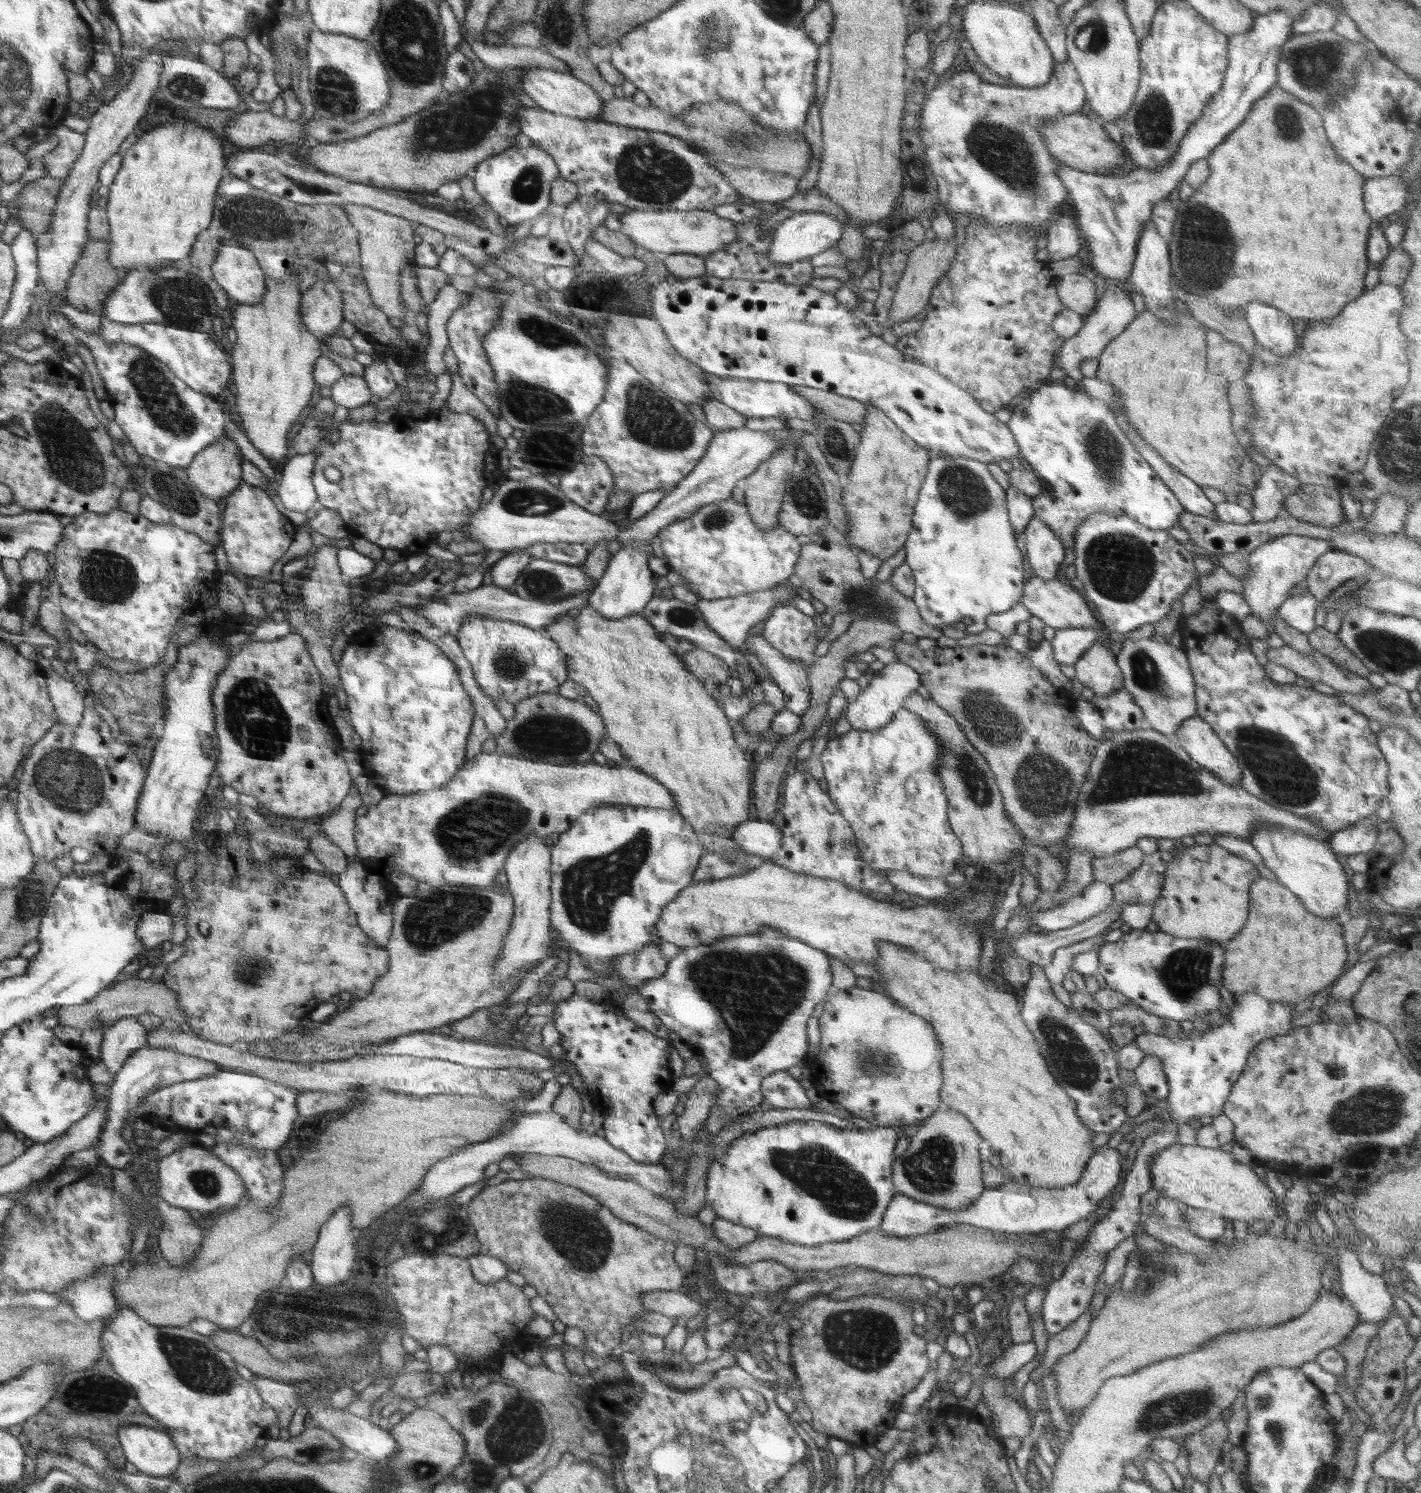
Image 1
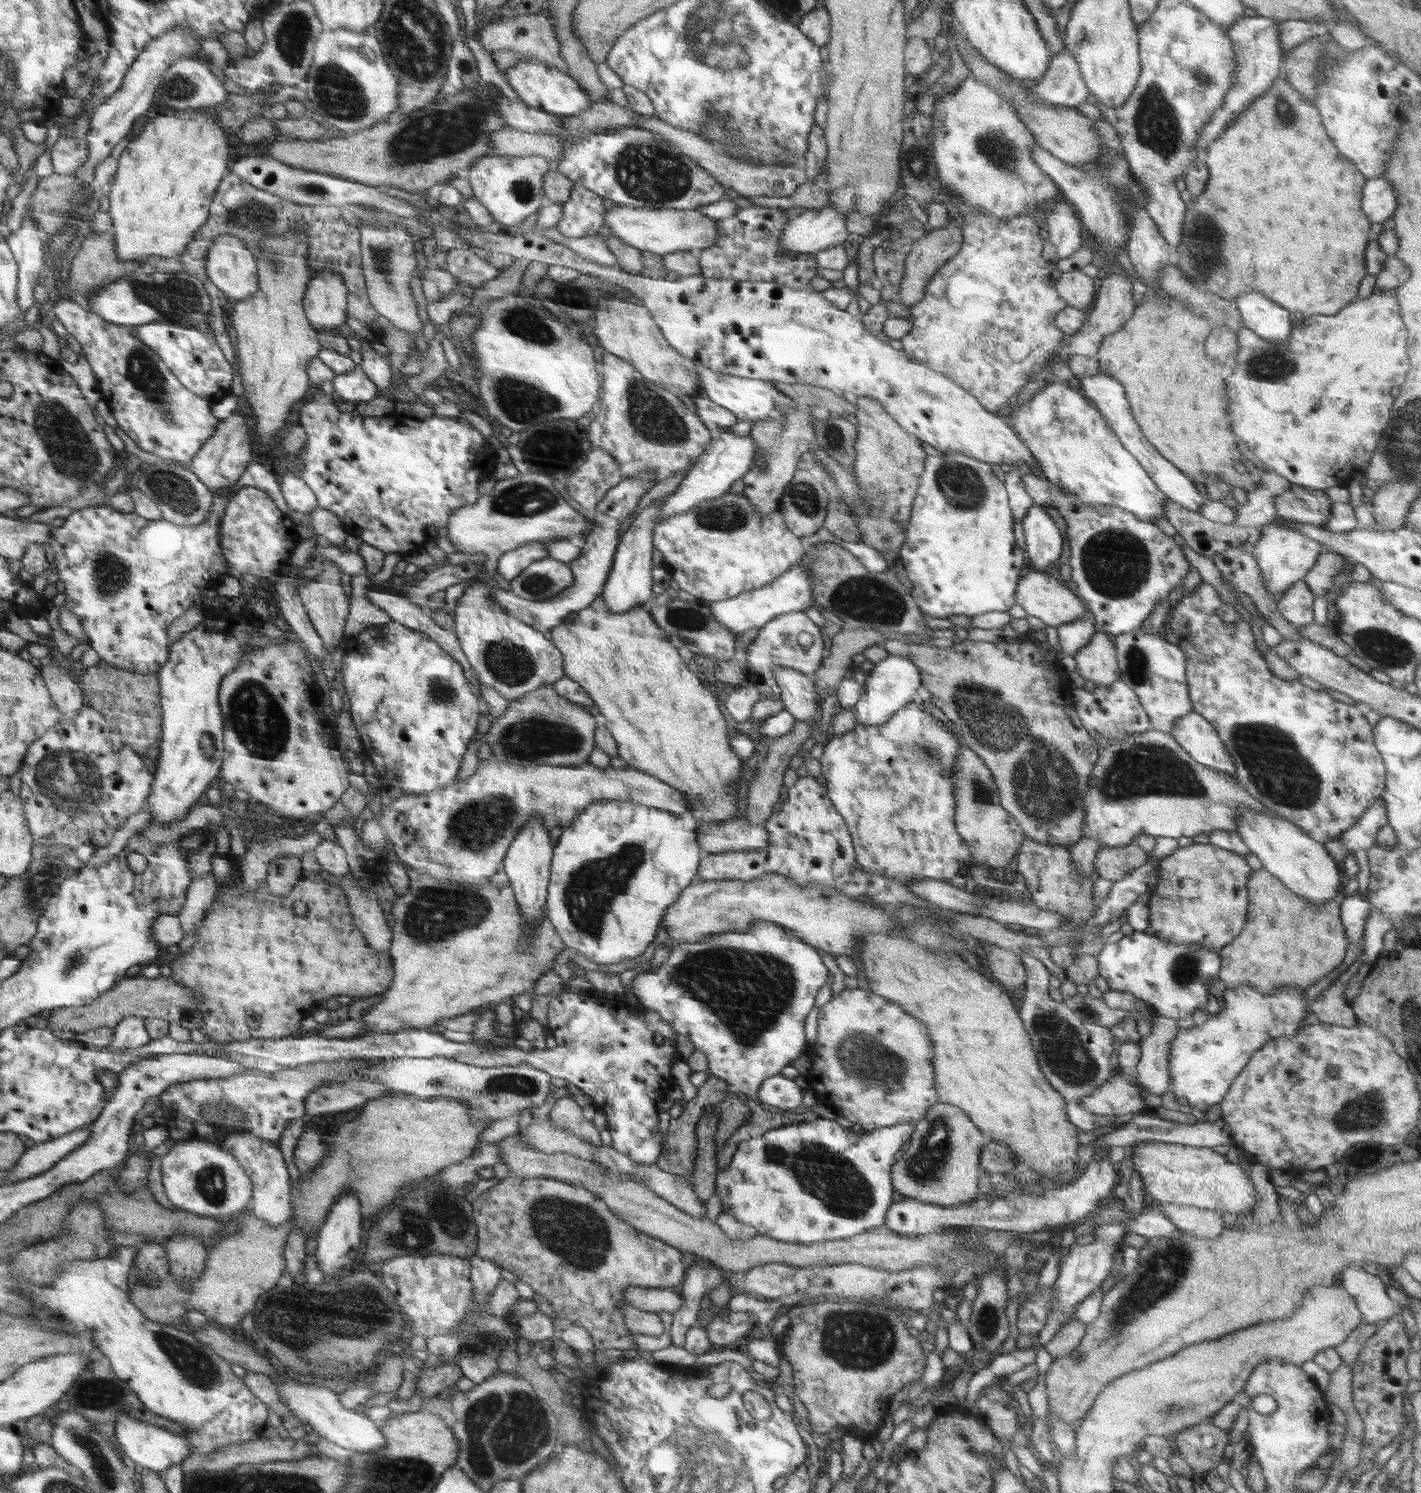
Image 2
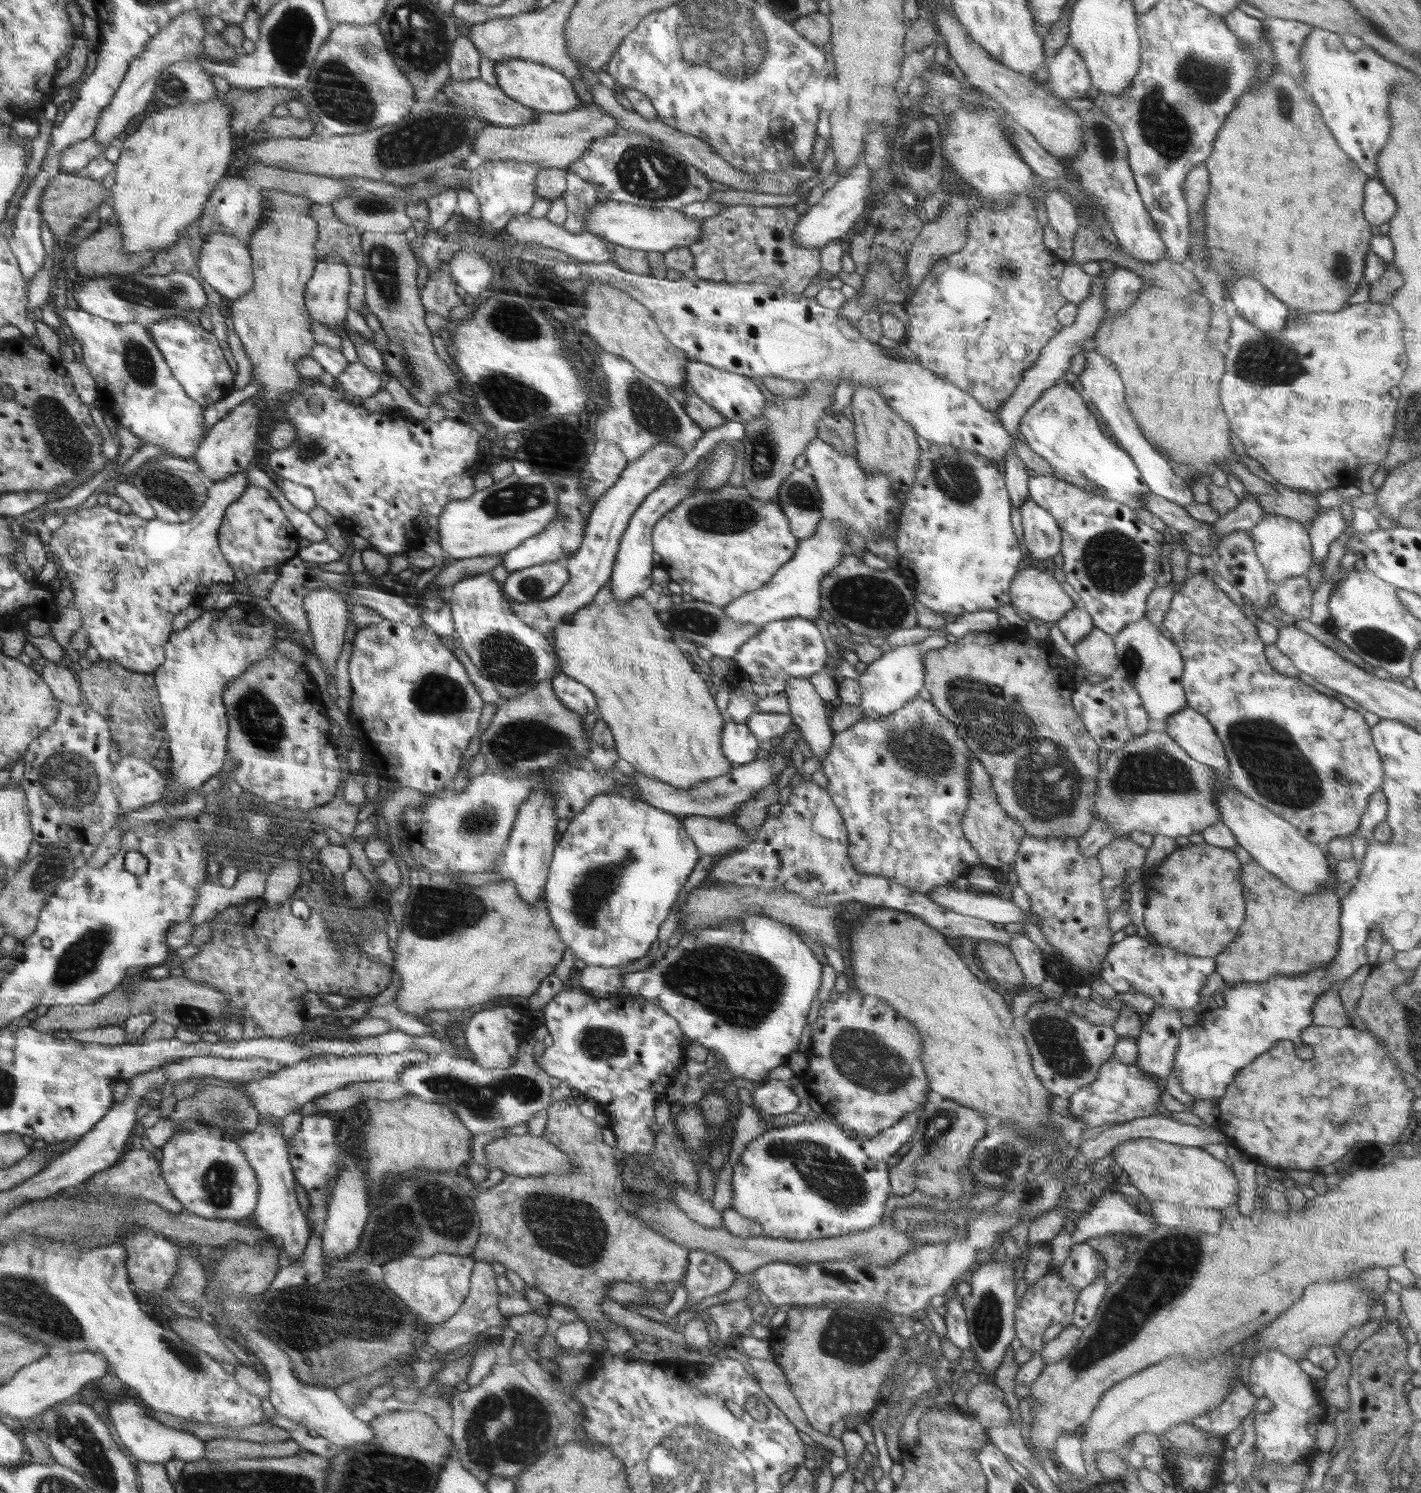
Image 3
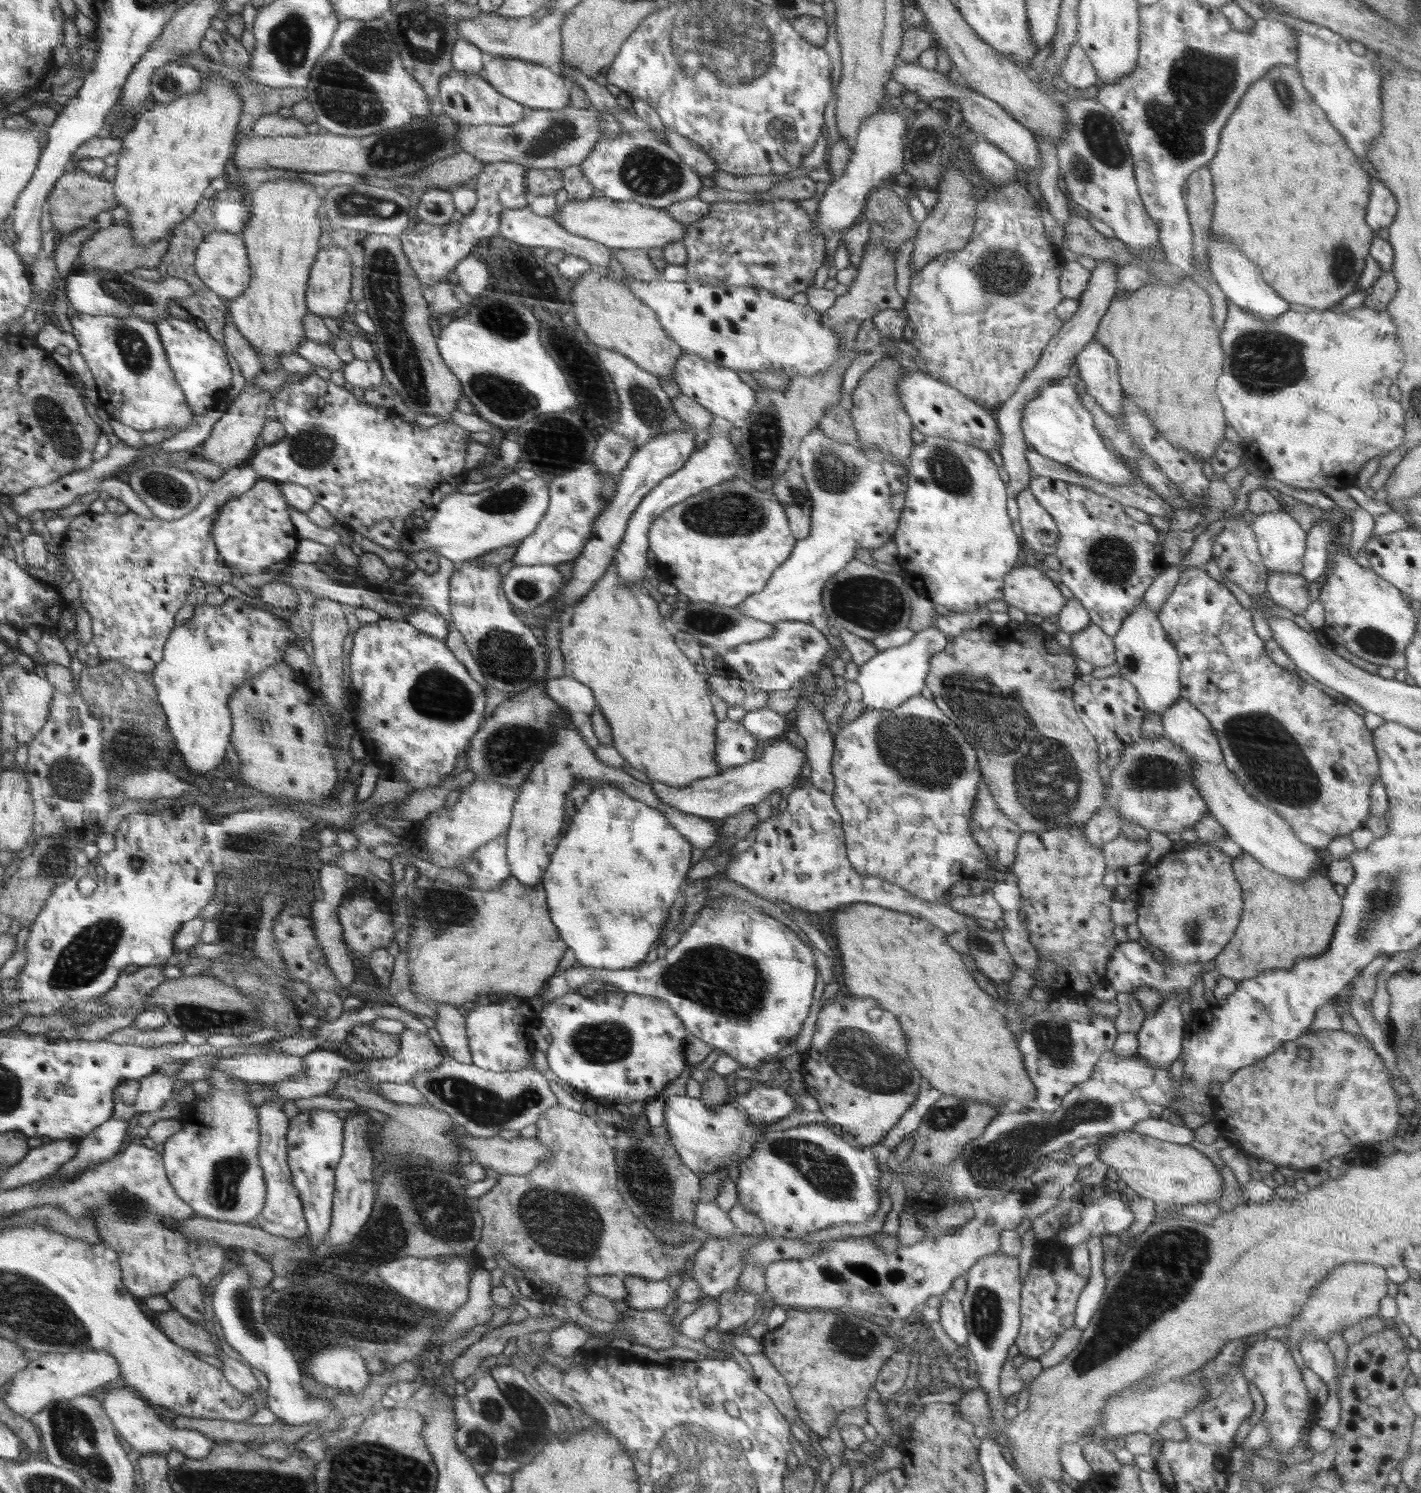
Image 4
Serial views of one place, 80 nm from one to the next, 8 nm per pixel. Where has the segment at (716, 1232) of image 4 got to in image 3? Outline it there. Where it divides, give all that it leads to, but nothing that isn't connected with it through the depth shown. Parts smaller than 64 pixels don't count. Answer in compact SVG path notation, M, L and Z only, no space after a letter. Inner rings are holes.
M675 1186L671 1188L671 1200L690 1220L702 1226L724 1227L721 1212L713 1207L710 1200L703 1200L698 1192L690 1192L683 1186Z

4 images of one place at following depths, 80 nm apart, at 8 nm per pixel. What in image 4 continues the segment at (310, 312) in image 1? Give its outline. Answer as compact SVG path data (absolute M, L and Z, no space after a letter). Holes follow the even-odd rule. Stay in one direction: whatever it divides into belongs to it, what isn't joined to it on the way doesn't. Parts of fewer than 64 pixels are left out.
M328 247L319 251L307 282L307 308L312 315L321 319L340 318L350 300L350 278L354 278L354 268L350 266L354 266L350 262L350 254L343 248Z

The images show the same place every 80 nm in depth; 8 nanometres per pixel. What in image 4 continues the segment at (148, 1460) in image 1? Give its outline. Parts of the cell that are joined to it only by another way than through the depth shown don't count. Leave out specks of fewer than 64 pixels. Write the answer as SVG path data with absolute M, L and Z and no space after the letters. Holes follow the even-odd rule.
M122 1384L122 1388L110 1388L108 1394L101 1400L107 1416L116 1426L120 1436L142 1455L161 1454L166 1455L172 1450L180 1450L186 1459L203 1459L214 1449L215 1442L204 1436L200 1431L179 1430L178 1428L164 1424L156 1412L140 1400L134 1389Z

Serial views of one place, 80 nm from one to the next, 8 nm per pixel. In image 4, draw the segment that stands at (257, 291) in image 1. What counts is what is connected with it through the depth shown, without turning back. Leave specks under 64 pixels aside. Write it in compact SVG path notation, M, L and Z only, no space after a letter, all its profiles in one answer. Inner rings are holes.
M214 231L199 244L194 260L194 275L211 291L228 299L243 294L250 286L250 256L243 237L229 231Z

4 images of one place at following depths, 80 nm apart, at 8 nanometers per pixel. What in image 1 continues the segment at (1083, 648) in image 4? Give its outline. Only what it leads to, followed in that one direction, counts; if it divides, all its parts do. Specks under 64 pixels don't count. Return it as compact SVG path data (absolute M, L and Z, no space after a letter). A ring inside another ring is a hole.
M1097 641L1074 663L1076 678L1088 688L1092 688L1095 695L1108 696L1112 691L1123 687L1123 674L1117 665L1116 651L1114 648Z

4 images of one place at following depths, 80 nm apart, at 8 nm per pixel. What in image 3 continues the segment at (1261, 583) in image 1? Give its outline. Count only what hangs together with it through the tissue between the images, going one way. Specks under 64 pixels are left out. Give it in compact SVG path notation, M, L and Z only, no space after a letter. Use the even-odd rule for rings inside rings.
M1266 515L1248 530L1253 538L1256 554L1264 567L1270 584L1290 577L1302 576L1313 566L1312 545L1307 527L1284 515Z

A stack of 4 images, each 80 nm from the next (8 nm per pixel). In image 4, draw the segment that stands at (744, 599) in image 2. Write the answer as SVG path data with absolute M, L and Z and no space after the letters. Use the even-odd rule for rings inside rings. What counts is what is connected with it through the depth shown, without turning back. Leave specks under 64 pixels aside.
M818 426L808 431L808 434L802 438L795 457L800 465L798 470L807 484L812 499L809 535L806 538L797 539L791 555L772 573L760 592L751 594L744 603L736 607L747 617L760 619L770 624L782 620L802 620L810 623L814 628L822 631L829 646L838 650L839 657L844 663L851 661L850 652L839 637L829 632L830 620L821 602L824 585L854 558L854 553L858 548L866 548L871 552L893 540L902 509L905 507L908 484L907 471L900 464L896 464L888 454L880 450L862 449L859 441L841 443L828 438Z

